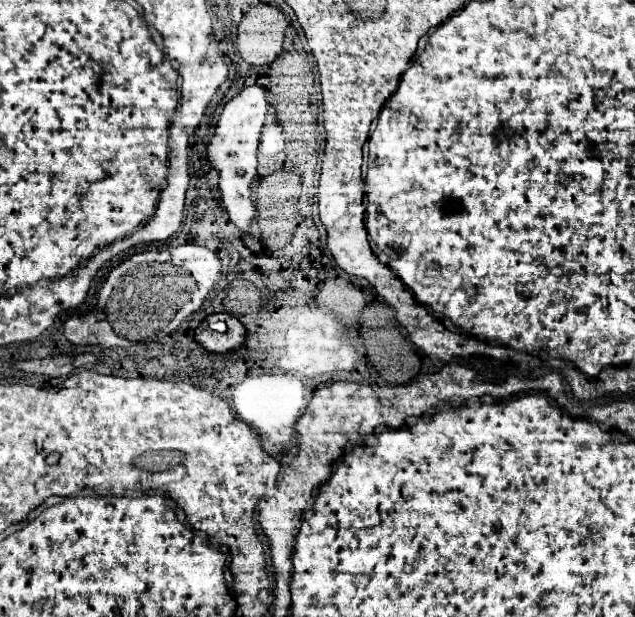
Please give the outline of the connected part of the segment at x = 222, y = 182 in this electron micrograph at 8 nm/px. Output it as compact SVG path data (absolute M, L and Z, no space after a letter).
M249 86L241 90L235 98L231 98L225 104L221 120L217 122L215 134L207 146L207 160L219 172L219 190L223 204L229 212L231 222L241 230L249 230L255 216L255 206L251 200L251 180L257 176L257 144L265 114L265 90L261 86Z

